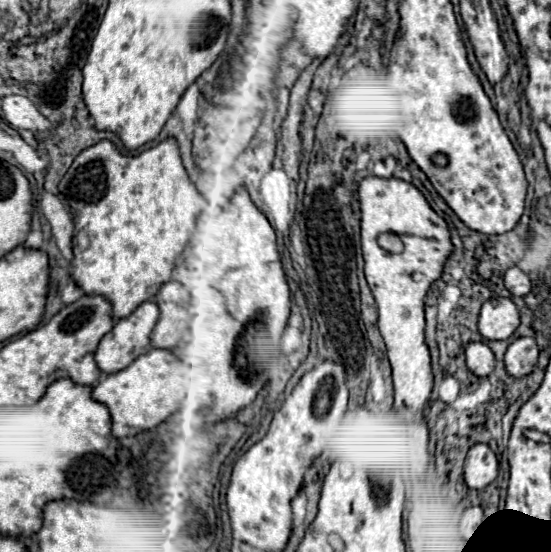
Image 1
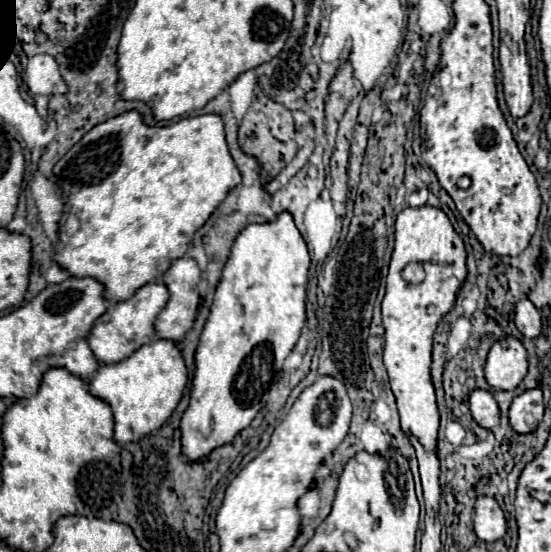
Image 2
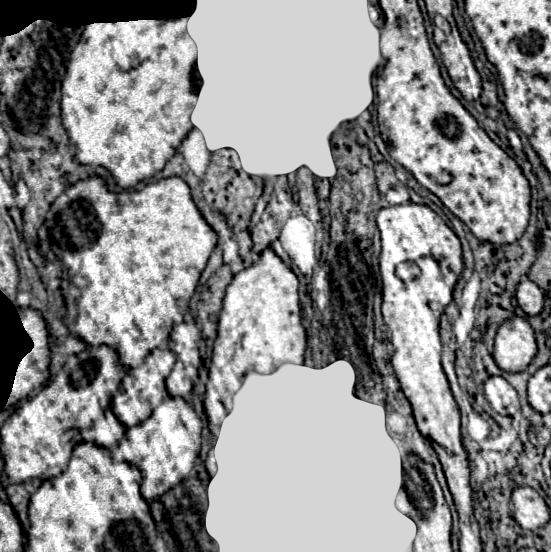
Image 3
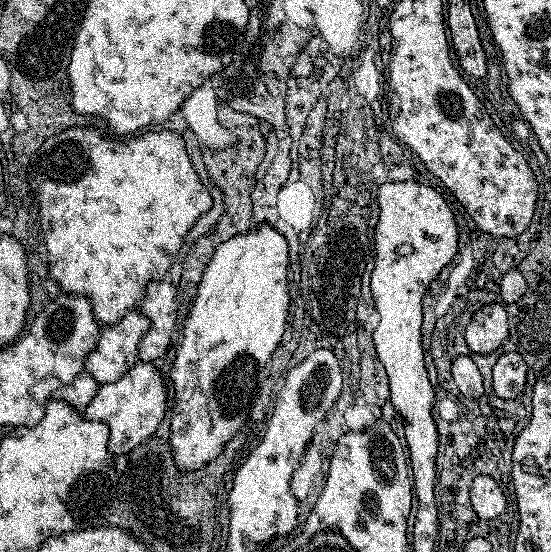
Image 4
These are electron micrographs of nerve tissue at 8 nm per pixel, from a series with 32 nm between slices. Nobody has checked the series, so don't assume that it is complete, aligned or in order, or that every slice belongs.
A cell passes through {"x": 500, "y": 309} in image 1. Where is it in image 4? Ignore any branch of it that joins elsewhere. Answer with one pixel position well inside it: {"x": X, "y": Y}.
{"x": 487, "y": 329}

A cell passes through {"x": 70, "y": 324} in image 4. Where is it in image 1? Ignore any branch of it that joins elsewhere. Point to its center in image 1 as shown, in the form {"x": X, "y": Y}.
{"x": 16, "y": 375}

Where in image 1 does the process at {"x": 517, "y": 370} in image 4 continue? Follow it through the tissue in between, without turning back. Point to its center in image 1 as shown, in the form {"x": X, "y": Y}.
{"x": 522, "y": 356}

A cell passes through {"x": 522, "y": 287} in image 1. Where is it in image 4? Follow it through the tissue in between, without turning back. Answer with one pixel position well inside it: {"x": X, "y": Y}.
{"x": 513, "y": 287}

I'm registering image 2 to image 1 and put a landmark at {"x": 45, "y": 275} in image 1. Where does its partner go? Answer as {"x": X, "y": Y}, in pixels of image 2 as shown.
{"x": 28, "y": 257}

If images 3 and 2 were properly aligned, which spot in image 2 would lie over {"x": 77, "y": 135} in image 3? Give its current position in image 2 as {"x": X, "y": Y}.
{"x": 126, "y": 74}

